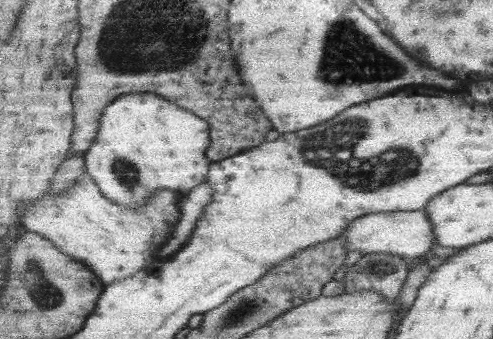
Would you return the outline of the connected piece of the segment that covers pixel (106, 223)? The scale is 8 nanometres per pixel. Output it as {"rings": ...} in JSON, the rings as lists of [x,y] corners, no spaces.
{"rings":[[[85,173],[83,178],[79,178],[75,186],[68,188],[61,196],[49,196],[41,200],[31,200],[23,202],[26,204],[22,208],[21,222],[27,231],[39,233],[45,238],[52,240],[55,246],[74,260],[86,264],[106,285],[113,284],[120,280],[127,280],[134,274],[147,269],[156,263],[153,250],[159,250],[172,236],[181,220],[180,200],[177,193],[167,188],[159,189],[147,204],[143,204],[139,210],[133,206],[123,206],[113,202],[111,198],[103,196],[97,183]]]}

